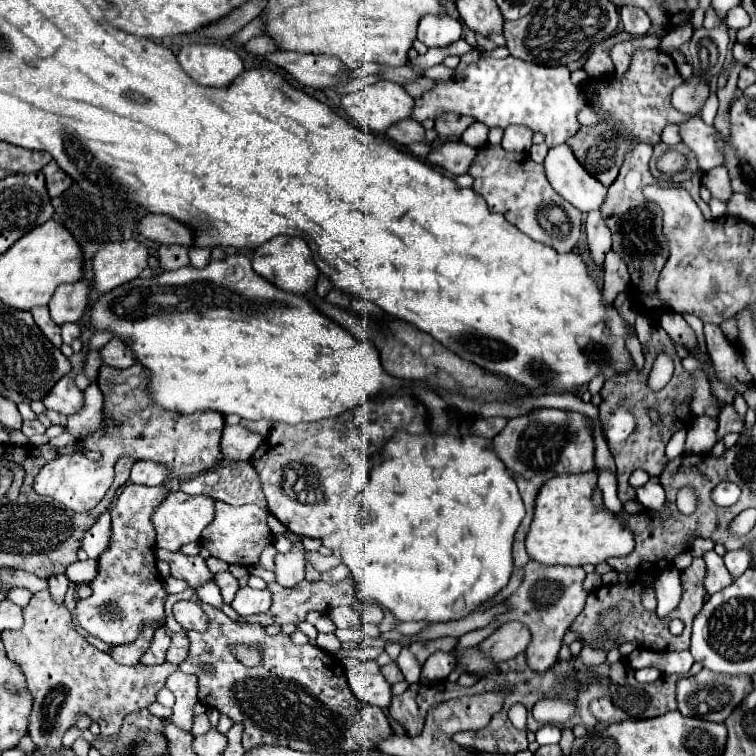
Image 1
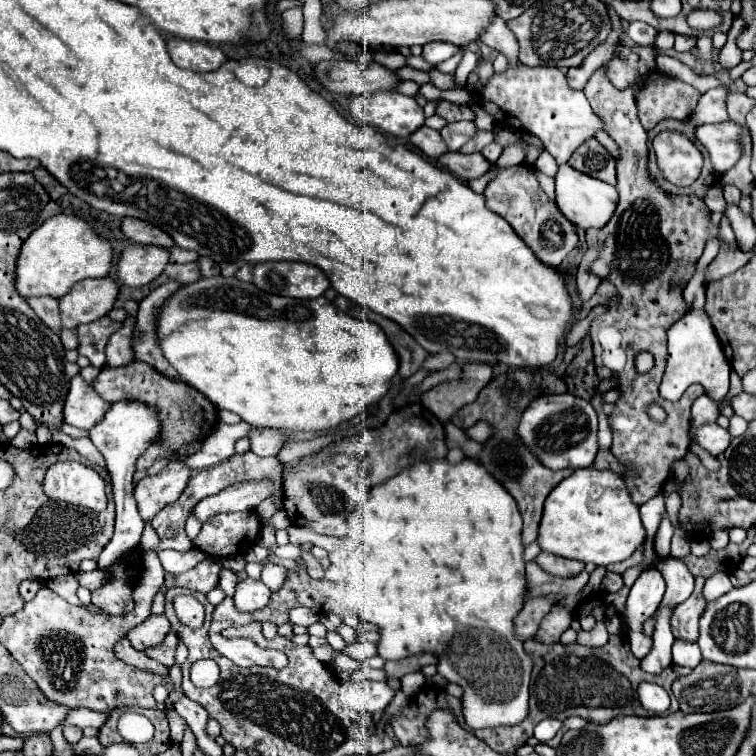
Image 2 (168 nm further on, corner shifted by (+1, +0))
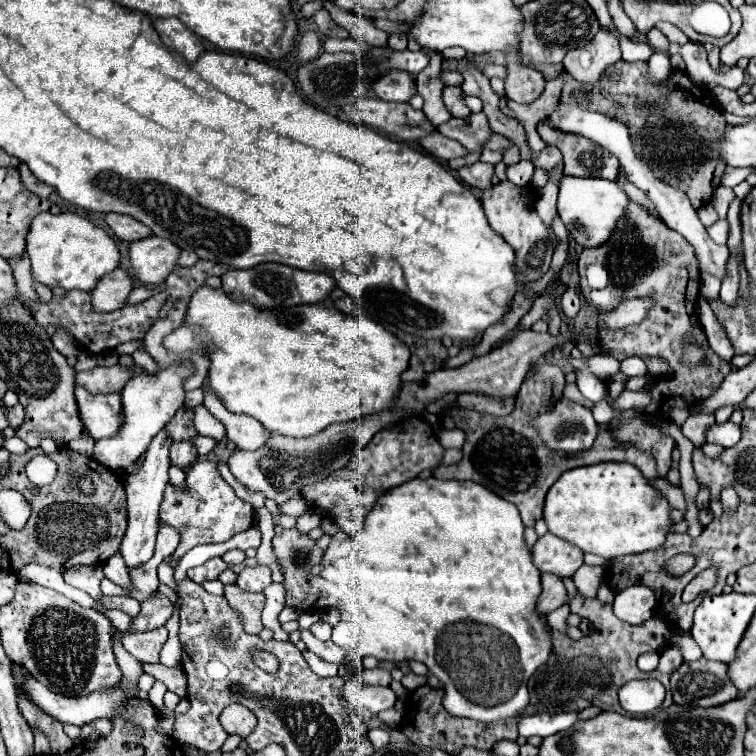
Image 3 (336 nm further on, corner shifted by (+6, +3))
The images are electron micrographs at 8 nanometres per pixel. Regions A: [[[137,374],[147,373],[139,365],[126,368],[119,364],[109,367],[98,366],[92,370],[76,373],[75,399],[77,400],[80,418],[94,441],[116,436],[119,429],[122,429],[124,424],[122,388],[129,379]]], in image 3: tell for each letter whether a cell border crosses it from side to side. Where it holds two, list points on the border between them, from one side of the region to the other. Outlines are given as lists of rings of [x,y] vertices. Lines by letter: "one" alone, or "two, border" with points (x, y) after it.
A: two, border (76, 385), (82, 386), (93, 393), (121, 391)

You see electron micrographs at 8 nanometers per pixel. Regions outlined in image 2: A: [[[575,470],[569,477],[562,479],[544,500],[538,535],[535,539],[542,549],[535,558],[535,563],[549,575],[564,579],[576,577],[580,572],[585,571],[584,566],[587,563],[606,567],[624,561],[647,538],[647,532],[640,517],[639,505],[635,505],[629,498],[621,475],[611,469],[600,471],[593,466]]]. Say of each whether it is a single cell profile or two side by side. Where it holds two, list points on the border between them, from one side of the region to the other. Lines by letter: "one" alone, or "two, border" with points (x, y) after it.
A: two, border (542, 551), (545, 550), (566, 559), (572, 558), (584, 564)

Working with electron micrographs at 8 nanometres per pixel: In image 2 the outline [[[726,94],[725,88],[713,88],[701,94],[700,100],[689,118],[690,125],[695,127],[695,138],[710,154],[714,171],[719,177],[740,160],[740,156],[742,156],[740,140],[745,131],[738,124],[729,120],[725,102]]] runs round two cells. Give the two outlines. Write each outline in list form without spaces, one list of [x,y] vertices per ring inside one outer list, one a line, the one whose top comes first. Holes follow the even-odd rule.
[[[713,88],[701,94],[700,100],[690,115],[690,125],[697,128],[702,124],[715,124],[729,120],[726,107],[726,89]]]
[[[730,120],[702,124],[695,128],[695,138],[708,154],[719,177],[736,165],[742,156],[741,136],[744,129]]]

